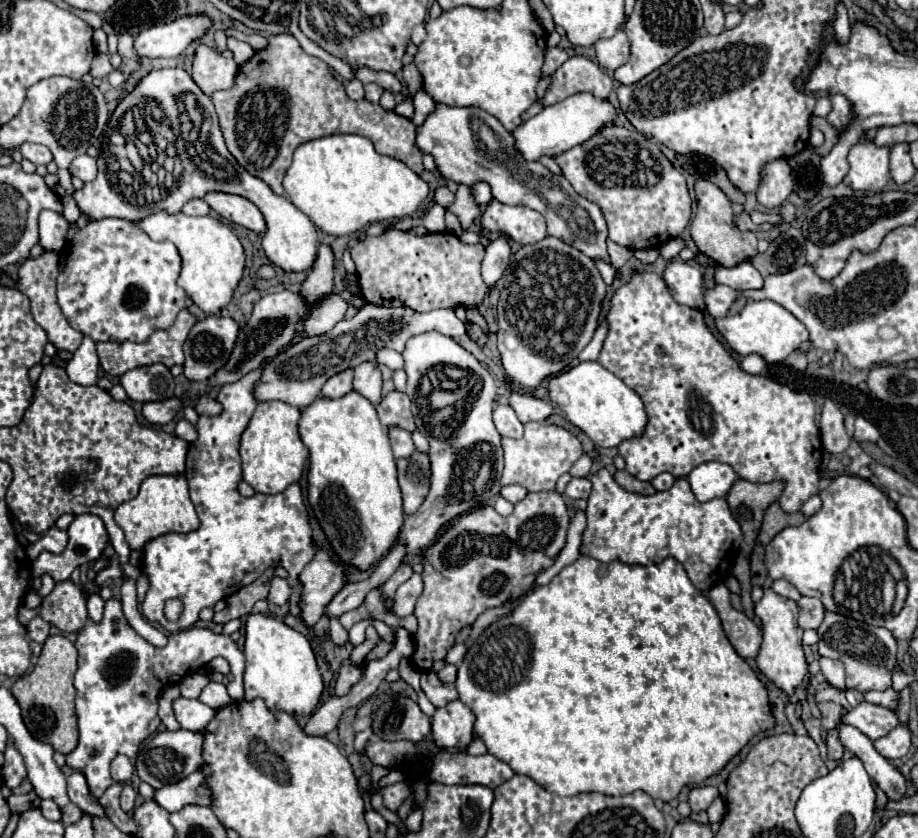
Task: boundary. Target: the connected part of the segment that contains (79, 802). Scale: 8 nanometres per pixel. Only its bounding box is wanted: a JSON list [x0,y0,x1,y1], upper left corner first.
[68,772,106,818]

